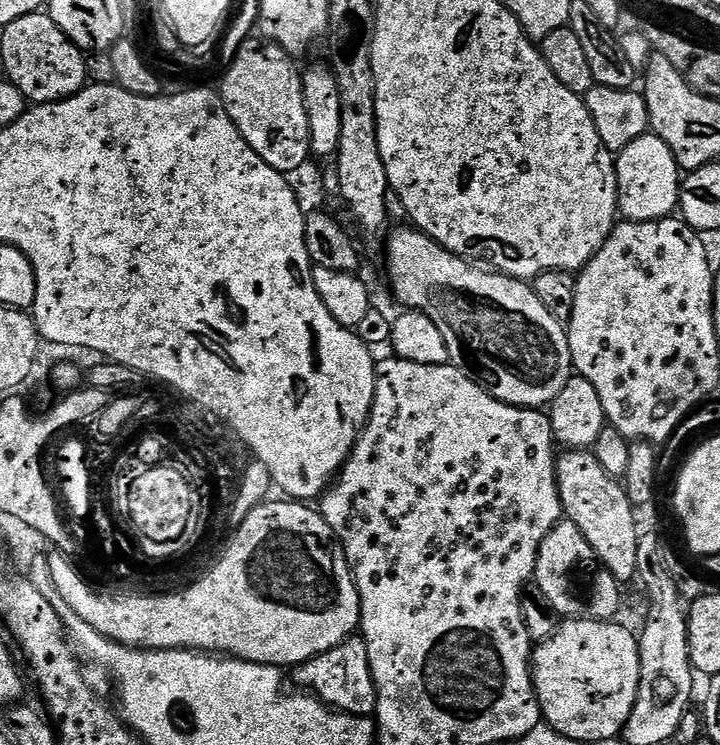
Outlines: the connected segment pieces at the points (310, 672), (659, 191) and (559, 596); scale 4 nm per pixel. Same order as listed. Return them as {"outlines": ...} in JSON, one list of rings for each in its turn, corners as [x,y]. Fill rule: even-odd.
{"outlines":[[[[349,638],[334,646],[326,654],[316,656],[305,664],[291,669],[290,680],[297,689],[303,690],[337,712],[349,712],[351,716],[375,717],[376,687],[370,670],[370,658],[366,654],[366,642],[362,638]]],[[[645,134],[634,138],[615,157],[616,161],[616,198],[618,212],[624,220],[650,222],[671,217],[680,202],[682,169],[676,164],[674,154],[662,138],[655,134]]],[[[567,518],[546,534],[536,559],[535,587],[546,594],[550,606],[554,606],[557,617],[574,620],[607,620],[617,619],[616,611],[620,608],[621,585],[610,574],[610,570],[600,563],[594,554],[590,542]]]]}

